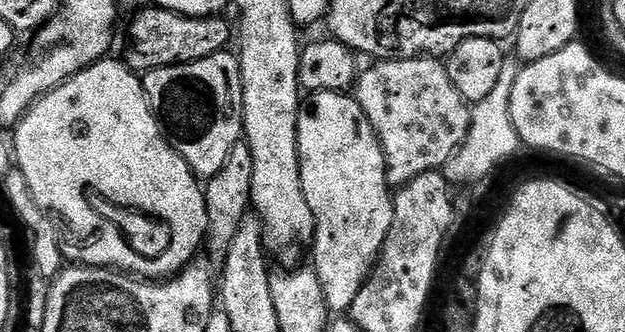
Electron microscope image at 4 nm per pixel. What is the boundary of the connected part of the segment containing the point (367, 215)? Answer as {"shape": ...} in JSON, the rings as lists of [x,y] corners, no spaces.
{"shape":[[[312,93],[302,102],[299,111],[299,166],[301,167],[301,187],[305,191],[309,211],[313,211],[313,219],[315,220],[315,235],[313,238],[315,262],[313,262],[313,268],[315,274],[321,279],[321,291],[325,291],[325,303],[328,310],[332,314],[343,315],[351,310],[353,299],[357,299],[361,287],[371,276],[372,269],[375,268],[375,262],[378,261],[379,252],[383,249],[385,243],[385,235],[389,235],[389,227],[393,223],[393,211],[395,210],[393,189],[387,183],[387,164],[385,163],[385,155],[379,142],[379,136],[373,131],[365,111],[361,111],[359,102],[355,100],[354,96],[347,93]]]}

